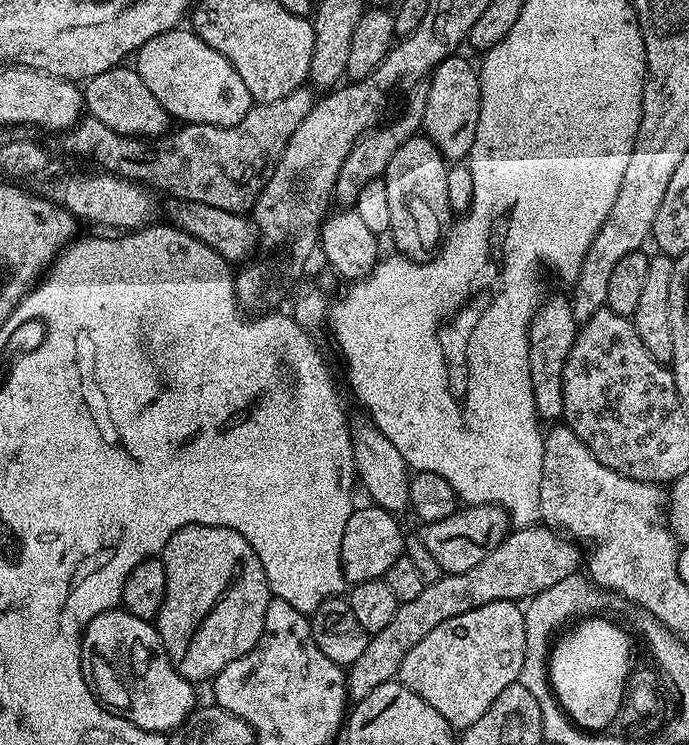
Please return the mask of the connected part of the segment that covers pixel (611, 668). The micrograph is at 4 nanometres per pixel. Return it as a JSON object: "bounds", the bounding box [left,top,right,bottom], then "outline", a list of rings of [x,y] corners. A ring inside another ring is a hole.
{"bounds":[551,618,633,729],"outline":[[[607,618],[581,619],[572,630],[565,640],[557,639],[551,649],[552,690],[556,694],[559,707],[568,711],[568,716],[577,724],[577,729],[607,729],[604,727],[615,722],[616,715],[619,712],[621,715],[626,704],[633,641],[621,625]]]}

